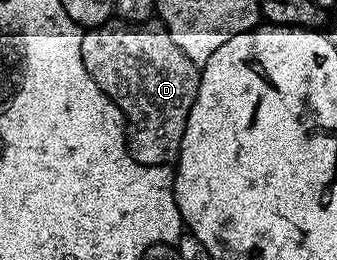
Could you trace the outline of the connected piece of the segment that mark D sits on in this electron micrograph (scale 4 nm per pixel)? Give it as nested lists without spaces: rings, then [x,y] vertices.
[[[108,23],[88,29],[79,38],[81,43],[81,59],[85,63],[85,71],[117,103],[123,116],[123,124],[127,126],[127,150],[131,158],[142,165],[171,165],[178,158],[181,139],[185,135],[185,123],[189,119],[189,111],[193,107],[193,99],[197,99],[200,66],[195,65],[173,43],[173,35],[162,27],[136,27],[126,23]]]

